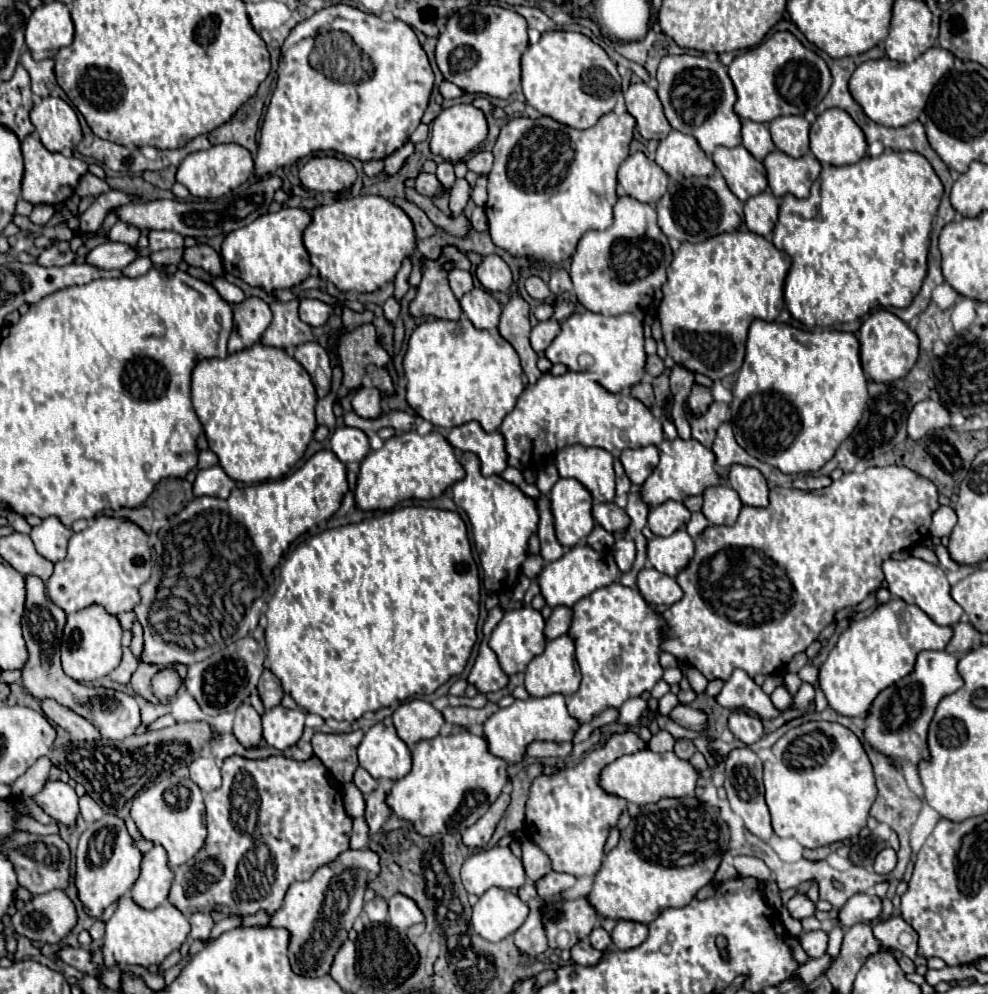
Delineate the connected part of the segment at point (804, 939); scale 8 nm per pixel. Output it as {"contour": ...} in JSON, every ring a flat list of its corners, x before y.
{"contour":[[804,931,800,935,800,943,802,943,802,949,808,953,808,957,812,959,820,959,826,949,828,949,828,935,824,931]]}

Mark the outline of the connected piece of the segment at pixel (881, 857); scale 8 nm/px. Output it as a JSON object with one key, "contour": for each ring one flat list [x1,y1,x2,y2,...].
{"contour":[[886,847,882,853,878,853,876,863,874,863,874,869,880,875,888,875,894,867,896,867,896,851,890,849,890,847]]}

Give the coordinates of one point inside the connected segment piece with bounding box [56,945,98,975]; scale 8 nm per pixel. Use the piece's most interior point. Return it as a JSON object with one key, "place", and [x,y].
{"place":[76,956]}

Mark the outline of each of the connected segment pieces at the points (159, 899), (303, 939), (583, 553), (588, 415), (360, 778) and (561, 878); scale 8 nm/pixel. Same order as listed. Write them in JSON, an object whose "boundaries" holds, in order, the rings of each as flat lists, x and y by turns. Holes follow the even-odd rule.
{"boundaries":[[[160,845,152,847,144,853,140,863,140,875,130,889,132,901,142,909,156,909,166,903,170,885,172,885,172,871,166,865,166,853]],[[348,849,340,853,332,865,320,867,308,881,298,881,288,889,282,907,272,913,268,927,284,927,290,933,288,959,296,975,324,977,330,973,336,953,340,951,342,943,348,941,348,933,362,911,362,897,368,879,374,879,378,871,380,865,374,851],[336,865,340,865,340,873]],[[578,545,578,547,572,547,568,553,564,553,564,557,560,557,558,561,548,563,542,575,538,577,538,583,550,607,558,607,558,605,572,607,580,597,586,597,588,593,616,581,618,573,620,571,616,567,612,551,594,551,590,545]],[[572,371,560,377,544,373,536,385,526,387,518,397,516,407,504,417,500,433,506,441,508,465,520,471,532,467,538,471,542,461,546,467,550,459,568,445,602,447,612,453,616,449,622,451,660,445,664,439,662,419,654,417,644,403,632,399,628,393,612,395,596,385,590,373]],[[356,769,356,773,354,773,354,785,364,793,364,795,368,795,370,791,374,791,376,789,376,781,372,779,372,777,368,777,368,773,364,773,364,769]],[[548,873,546,877,538,879,534,885,536,885,540,897,554,897,562,889,570,889,574,883,576,883,576,879,572,875,566,875,566,873]]]}

